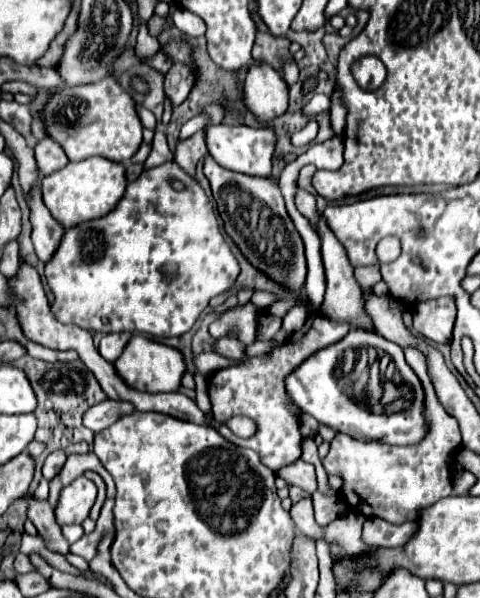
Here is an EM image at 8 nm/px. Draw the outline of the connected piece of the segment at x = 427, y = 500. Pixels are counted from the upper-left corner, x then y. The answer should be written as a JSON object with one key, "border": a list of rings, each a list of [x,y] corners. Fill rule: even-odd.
{"border":[[[405,351],[405,359],[409,367],[415,371],[415,375],[421,379],[425,399],[423,399],[423,417],[427,423],[427,435],[415,445],[403,445],[395,447],[379,441],[363,442],[337,433],[331,441],[329,453],[321,459],[327,475],[337,475],[343,479],[341,497],[343,501],[361,515],[367,517],[379,517],[393,525],[415,521],[419,513],[425,507],[431,507],[443,497],[449,497],[453,493],[451,487],[451,465],[453,465],[453,453],[461,449],[461,433],[457,419],[453,419],[439,403],[433,385],[429,383],[429,375],[425,371],[425,359],[417,351]],[[361,505],[367,505],[369,509],[359,509]]]}

